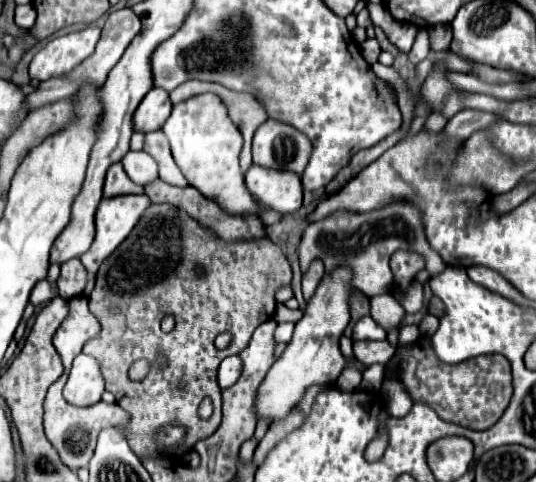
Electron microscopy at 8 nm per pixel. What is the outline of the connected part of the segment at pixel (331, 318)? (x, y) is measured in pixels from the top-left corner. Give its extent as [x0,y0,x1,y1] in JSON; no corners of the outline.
[256,269,350,425]

